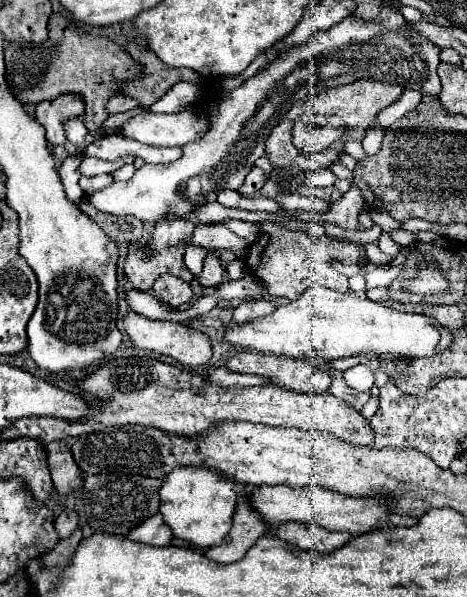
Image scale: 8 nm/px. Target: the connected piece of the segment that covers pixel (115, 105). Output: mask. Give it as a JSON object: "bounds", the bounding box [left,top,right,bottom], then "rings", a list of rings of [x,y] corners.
{"bounds":[107,94,141,114],"rings":[[[115,94],[109,102],[107,102],[107,114],[117,114],[117,112],[129,112],[139,108],[141,104],[135,98],[123,96],[123,94]]]}

